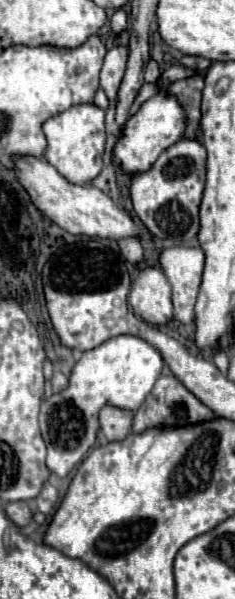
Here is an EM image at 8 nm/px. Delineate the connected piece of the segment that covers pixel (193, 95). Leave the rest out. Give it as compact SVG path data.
M193 75L193 77L187 77L187 79L175 81L173 85L169 85L167 91L177 95L177 99L185 105L185 111L187 111L185 137L195 137L195 129L197 129L199 119L201 119L199 103L201 103L201 91L203 91L203 77Z

